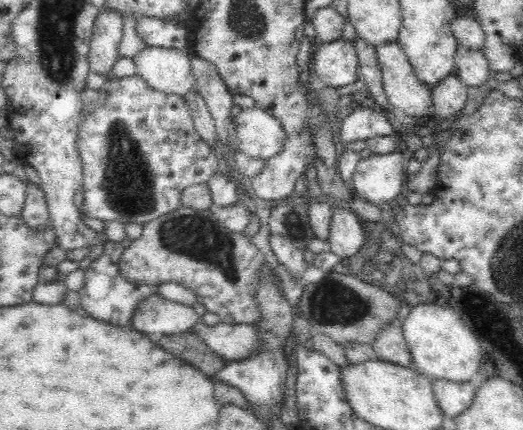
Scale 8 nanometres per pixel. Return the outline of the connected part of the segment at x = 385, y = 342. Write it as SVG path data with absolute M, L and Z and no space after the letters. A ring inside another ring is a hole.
M398 315L386 329L382 329L378 340L371 347L378 360L406 369L413 369L413 358L401 330L404 316Z

